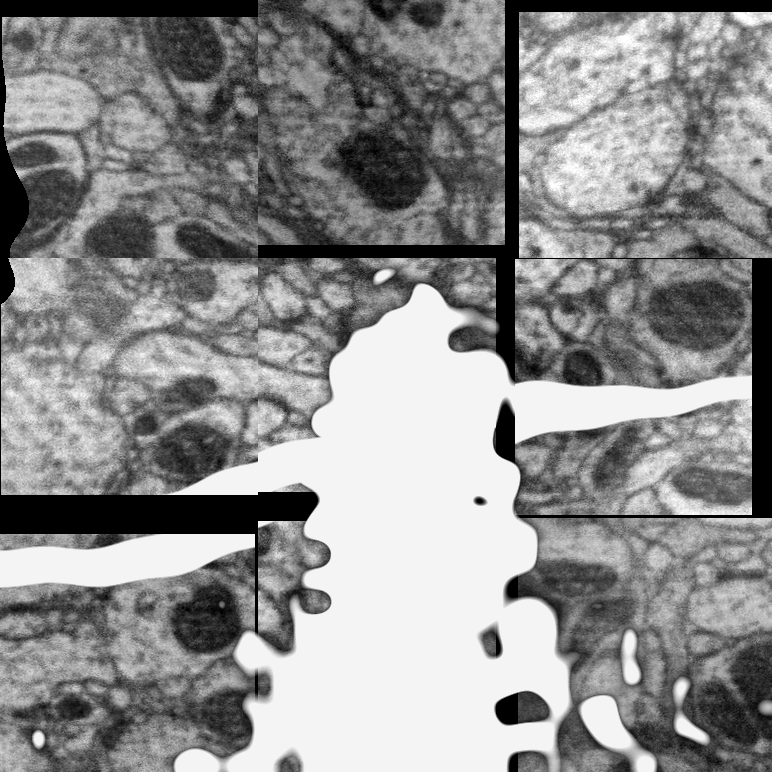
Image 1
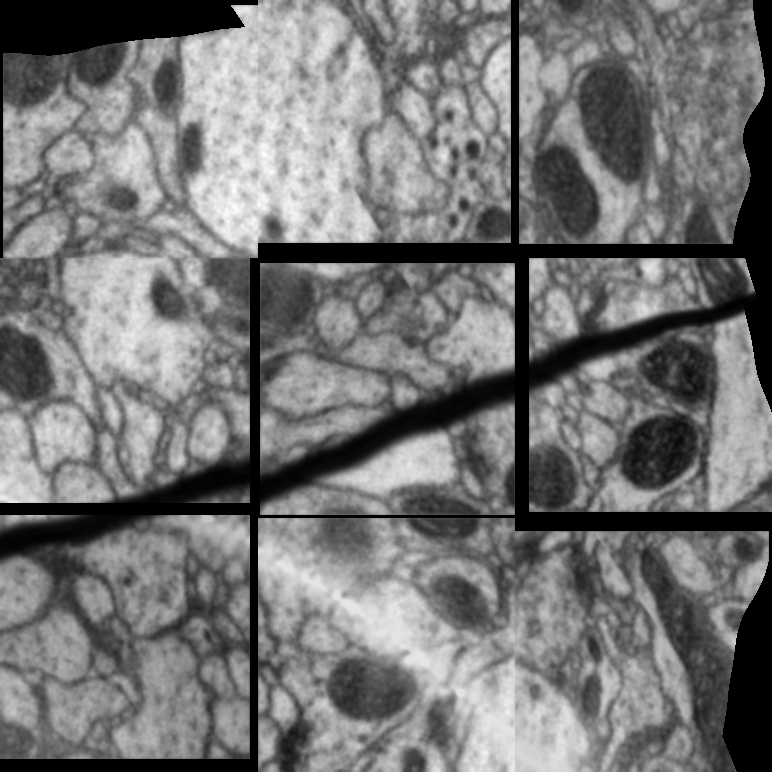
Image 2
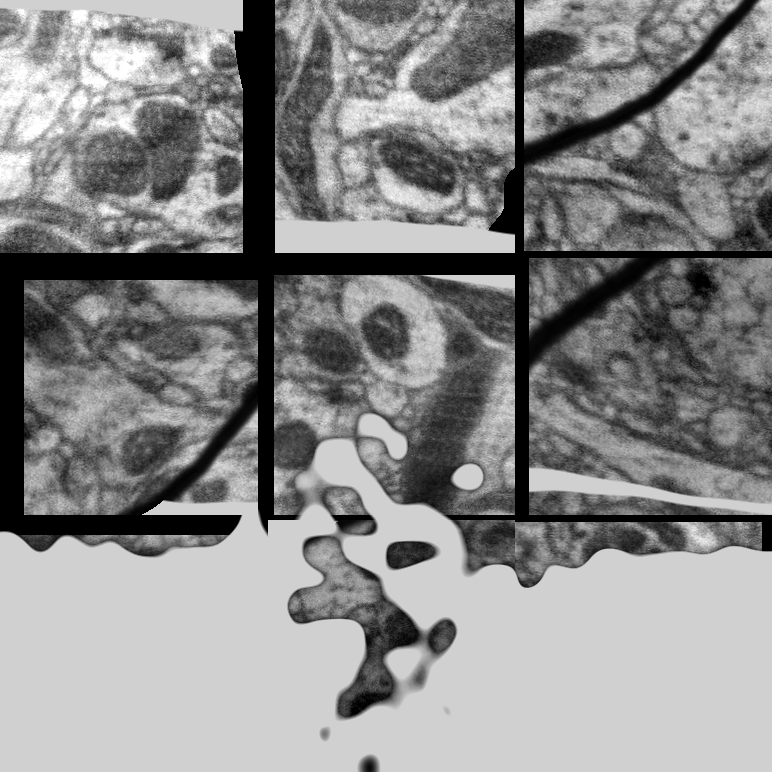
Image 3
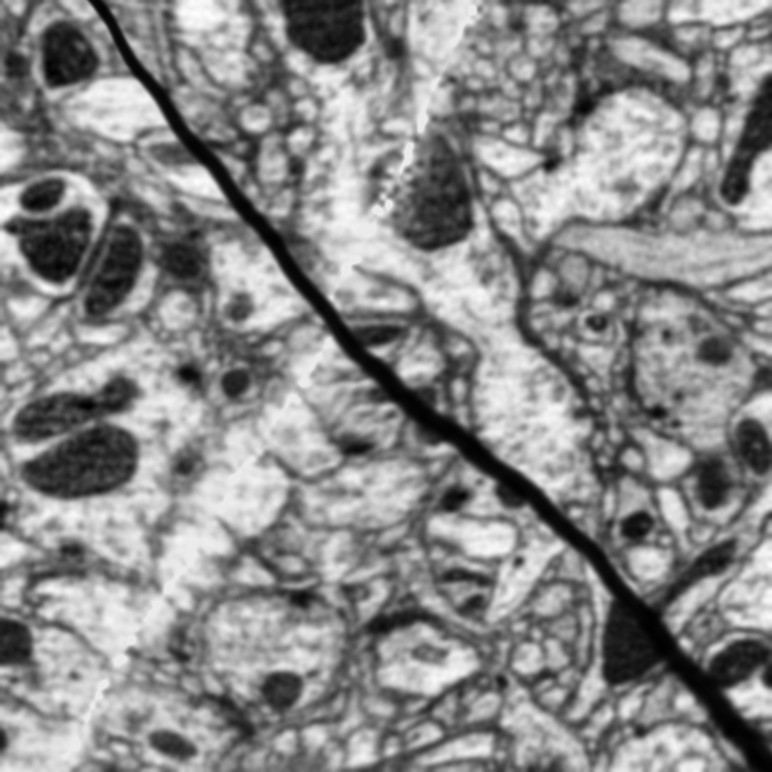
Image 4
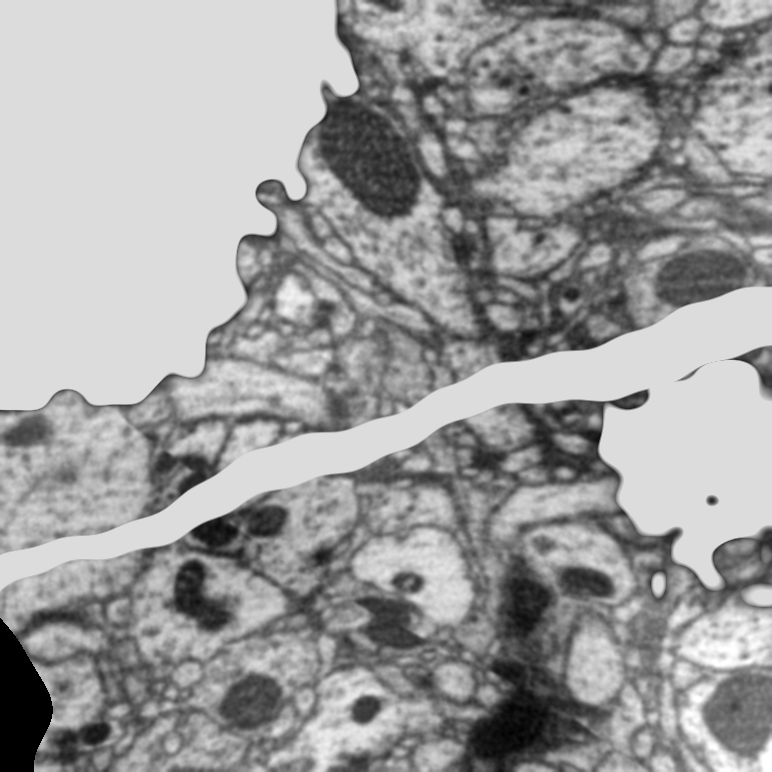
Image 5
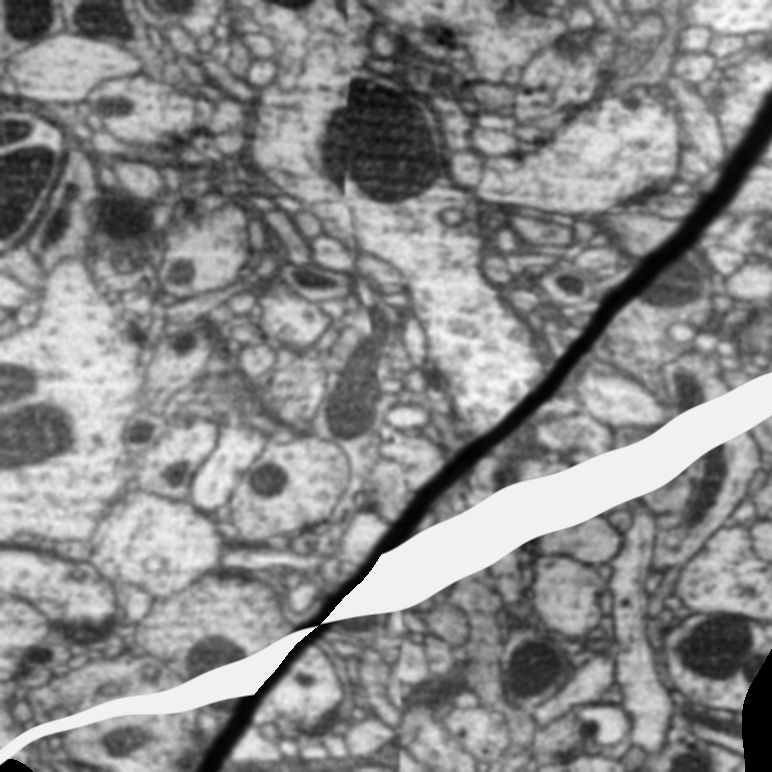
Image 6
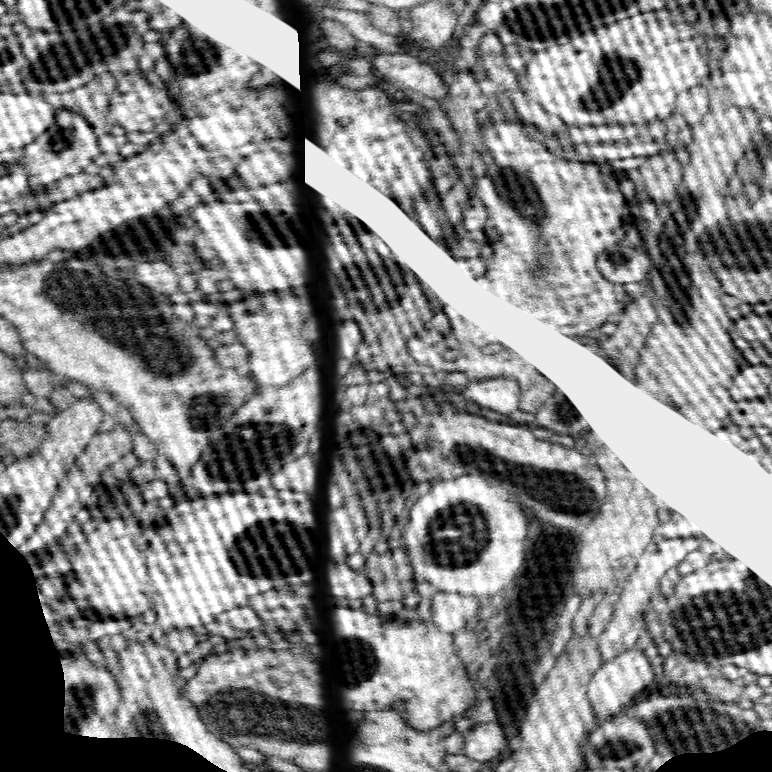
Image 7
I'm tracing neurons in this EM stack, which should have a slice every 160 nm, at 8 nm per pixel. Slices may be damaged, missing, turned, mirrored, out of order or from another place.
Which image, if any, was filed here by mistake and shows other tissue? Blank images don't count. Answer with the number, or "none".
2

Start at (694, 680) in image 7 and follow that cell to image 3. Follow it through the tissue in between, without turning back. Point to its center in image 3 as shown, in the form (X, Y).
(60, 189)

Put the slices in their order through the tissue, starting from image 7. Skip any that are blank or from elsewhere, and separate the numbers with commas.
7, 3, 1, 5, 6, 4

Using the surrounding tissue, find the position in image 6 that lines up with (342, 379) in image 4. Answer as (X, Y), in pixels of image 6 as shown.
(279, 359)

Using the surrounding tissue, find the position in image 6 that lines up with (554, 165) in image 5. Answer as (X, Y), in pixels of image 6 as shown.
(586, 165)

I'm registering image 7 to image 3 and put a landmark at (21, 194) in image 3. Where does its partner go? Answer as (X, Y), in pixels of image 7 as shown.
(645, 667)

